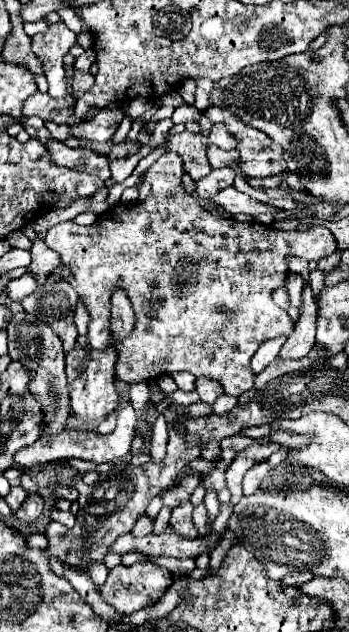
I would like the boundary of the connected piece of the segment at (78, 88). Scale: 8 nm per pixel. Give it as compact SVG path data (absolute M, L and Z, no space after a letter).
M73 73L72 98L74 98L74 104L78 100L78 96L82 96L84 92L90 90L90 82L94 82L94 76L92 74Z

